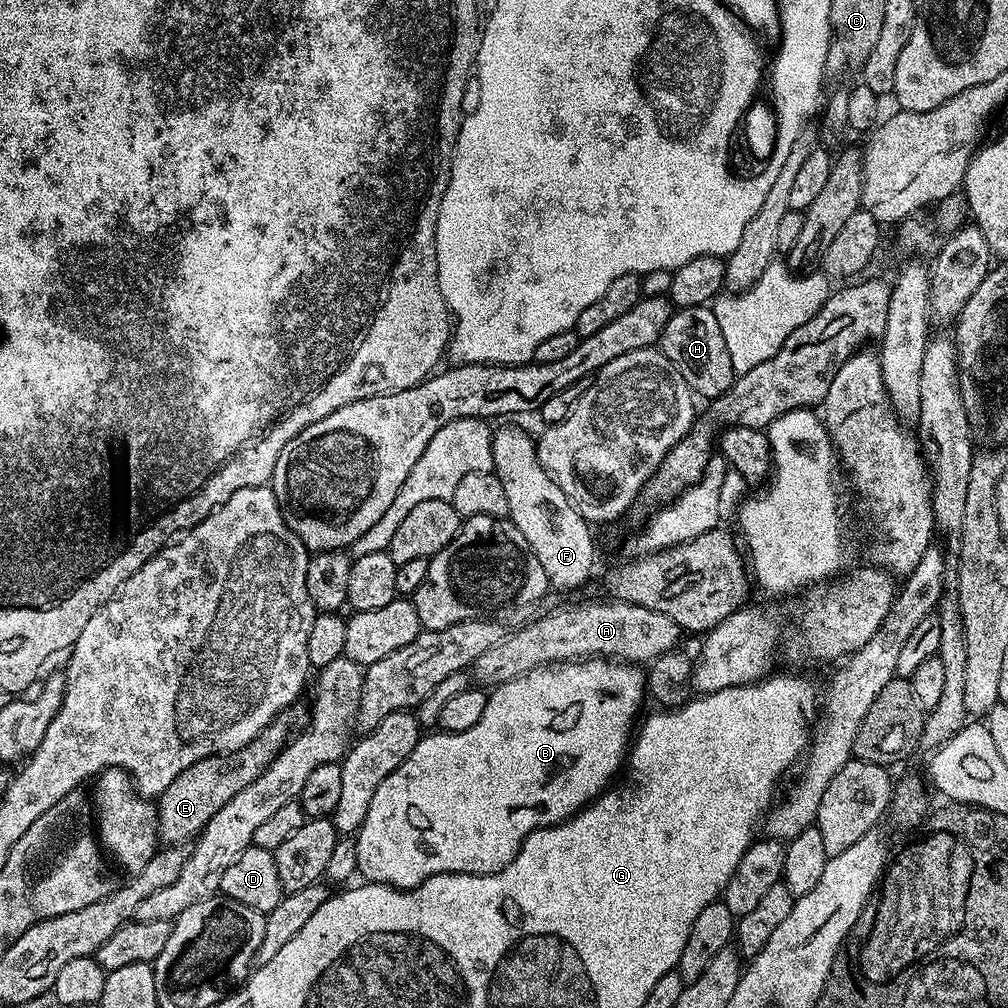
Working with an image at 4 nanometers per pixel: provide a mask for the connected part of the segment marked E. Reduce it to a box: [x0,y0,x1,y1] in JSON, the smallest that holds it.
[156,718,289,845]

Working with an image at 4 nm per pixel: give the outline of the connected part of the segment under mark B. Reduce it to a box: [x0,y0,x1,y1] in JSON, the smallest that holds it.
[354,658,646,890]

